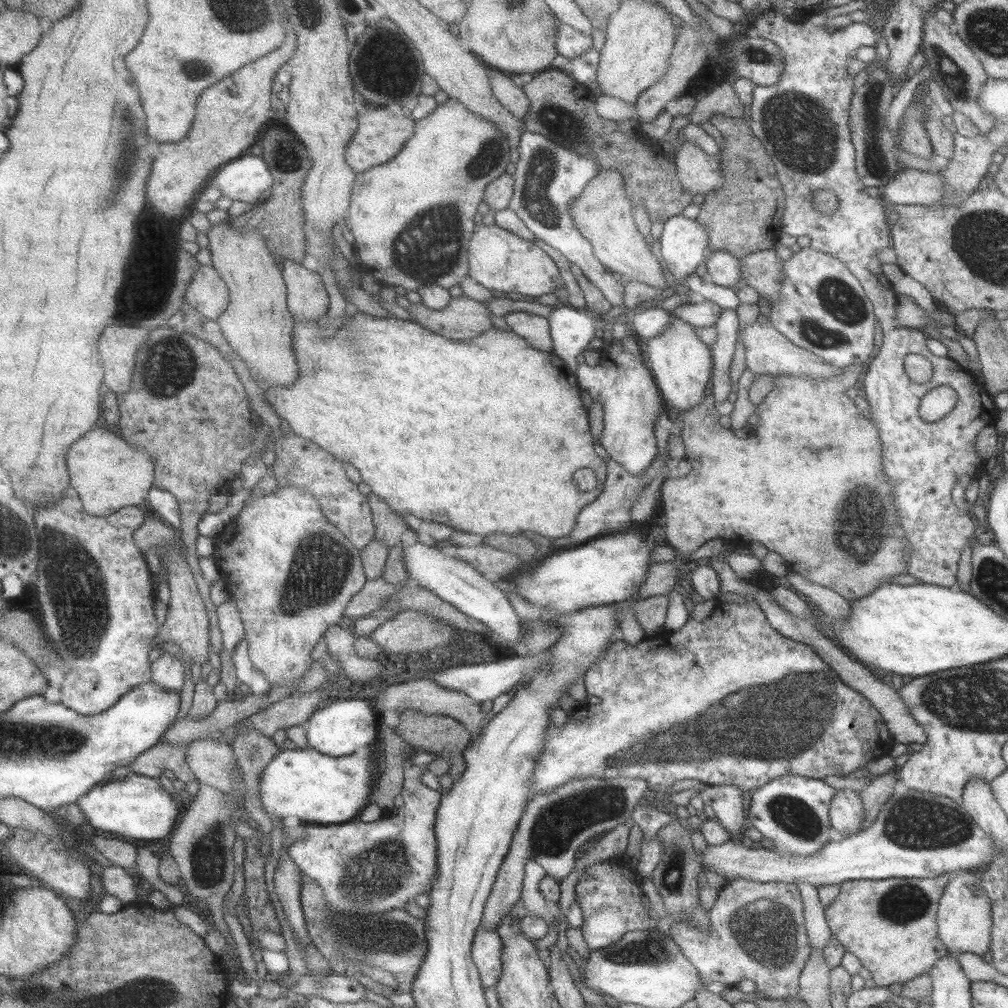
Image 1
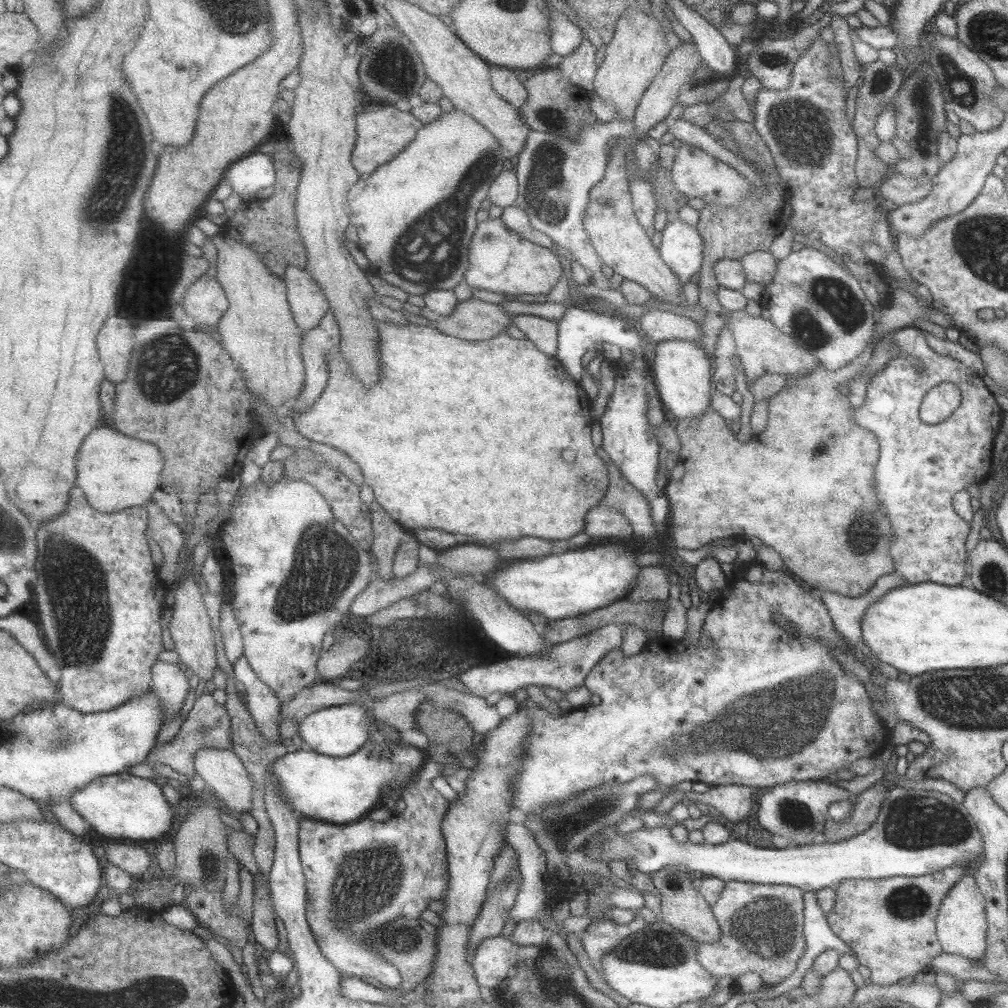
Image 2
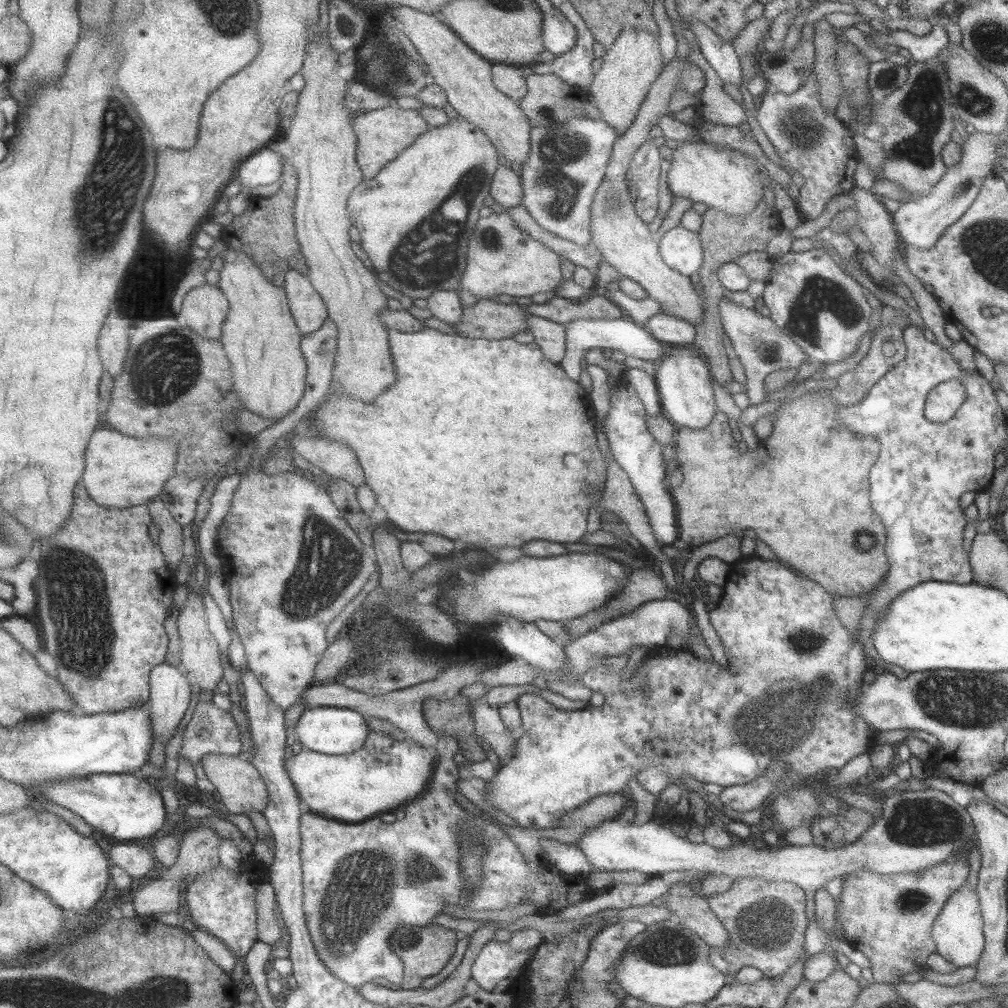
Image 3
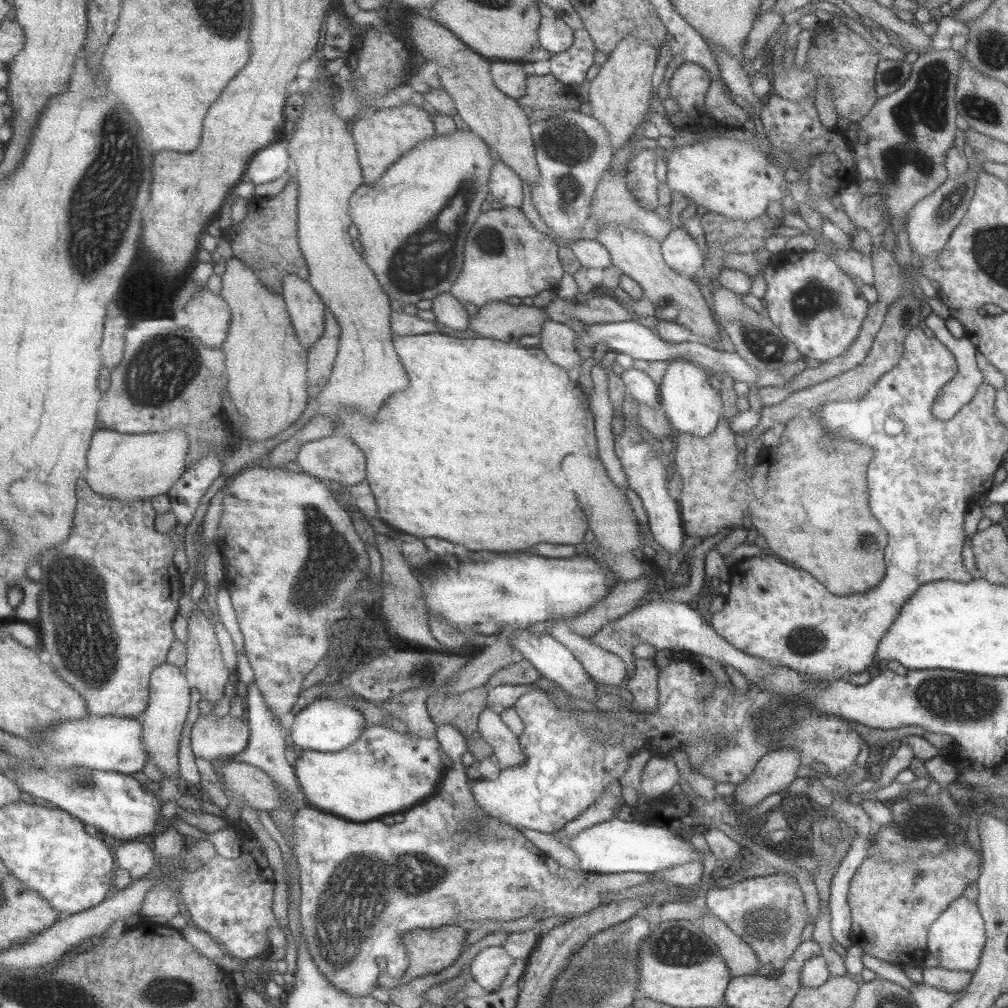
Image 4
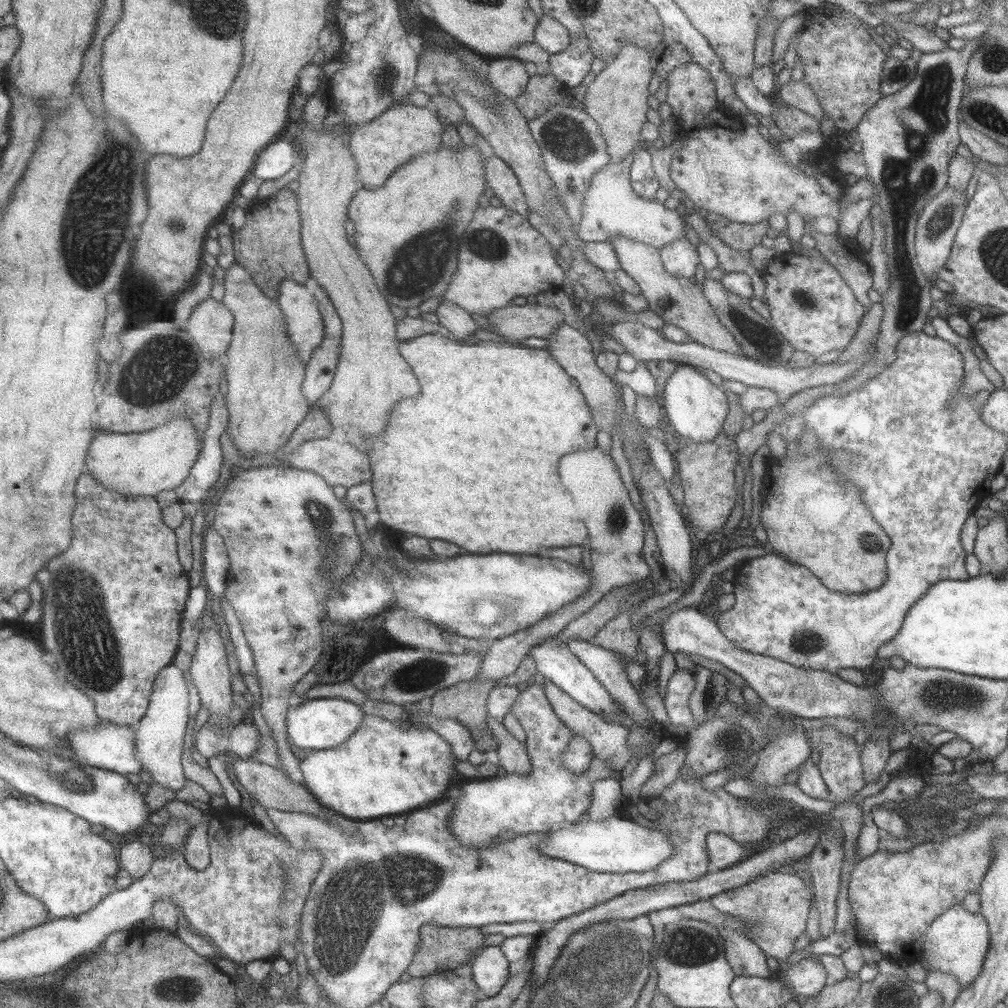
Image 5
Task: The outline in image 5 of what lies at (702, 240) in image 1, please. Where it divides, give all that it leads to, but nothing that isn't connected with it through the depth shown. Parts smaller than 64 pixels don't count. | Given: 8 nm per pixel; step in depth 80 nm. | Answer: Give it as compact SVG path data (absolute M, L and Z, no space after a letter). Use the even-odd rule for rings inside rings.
M685 238L665 244L659 251L659 260L667 274L692 279L699 263L696 249Z

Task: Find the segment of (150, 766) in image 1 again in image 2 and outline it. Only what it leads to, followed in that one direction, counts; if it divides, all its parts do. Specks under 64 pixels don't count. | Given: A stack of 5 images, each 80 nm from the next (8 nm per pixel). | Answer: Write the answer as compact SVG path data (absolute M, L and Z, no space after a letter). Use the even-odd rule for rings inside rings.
M205 690L195 699L193 708L188 712L187 718L181 724L180 730L170 742L154 746L144 760L149 765L165 765L169 766L172 771L179 775L183 775L185 779L192 779L195 774L193 767L193 755L199 748L215 748L215 750L233 750L233 733L231 733L230 719L224 708L219 705L211 693Z

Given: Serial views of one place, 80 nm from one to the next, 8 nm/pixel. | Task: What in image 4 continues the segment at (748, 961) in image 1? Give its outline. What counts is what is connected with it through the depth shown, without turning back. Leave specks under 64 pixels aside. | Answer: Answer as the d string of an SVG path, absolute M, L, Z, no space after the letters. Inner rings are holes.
M787 873L747 877L734 882L729 888L707 889L705 904L733 934L749 945L759 967L771 966L774 971L781 970L802 941L802 930L808 920L803 892L797 884Z

